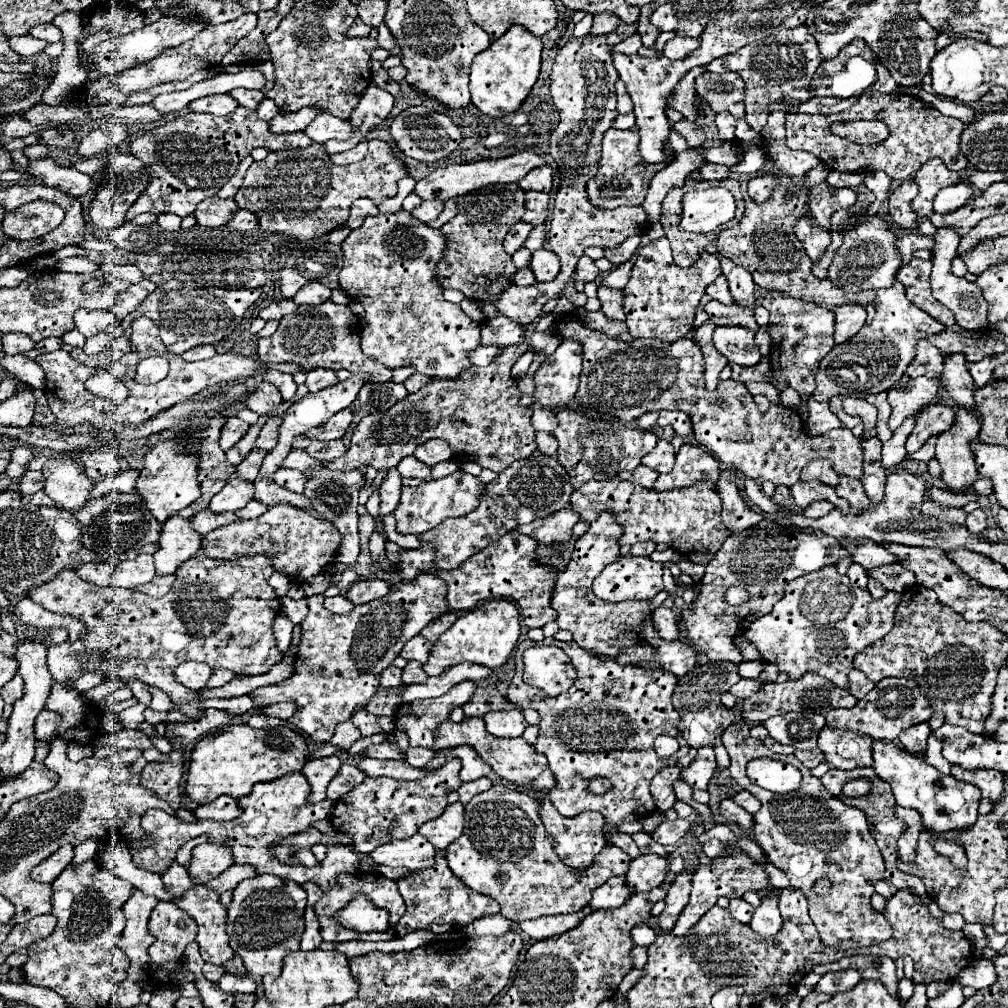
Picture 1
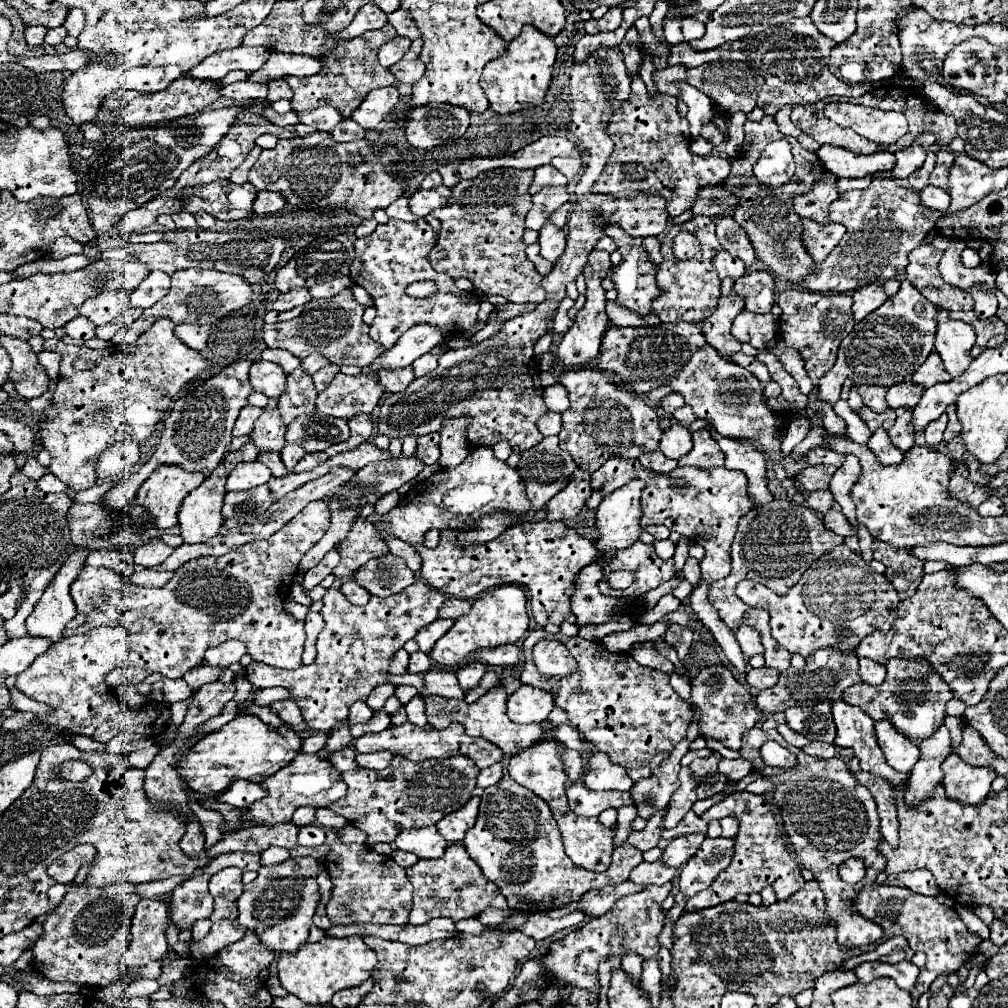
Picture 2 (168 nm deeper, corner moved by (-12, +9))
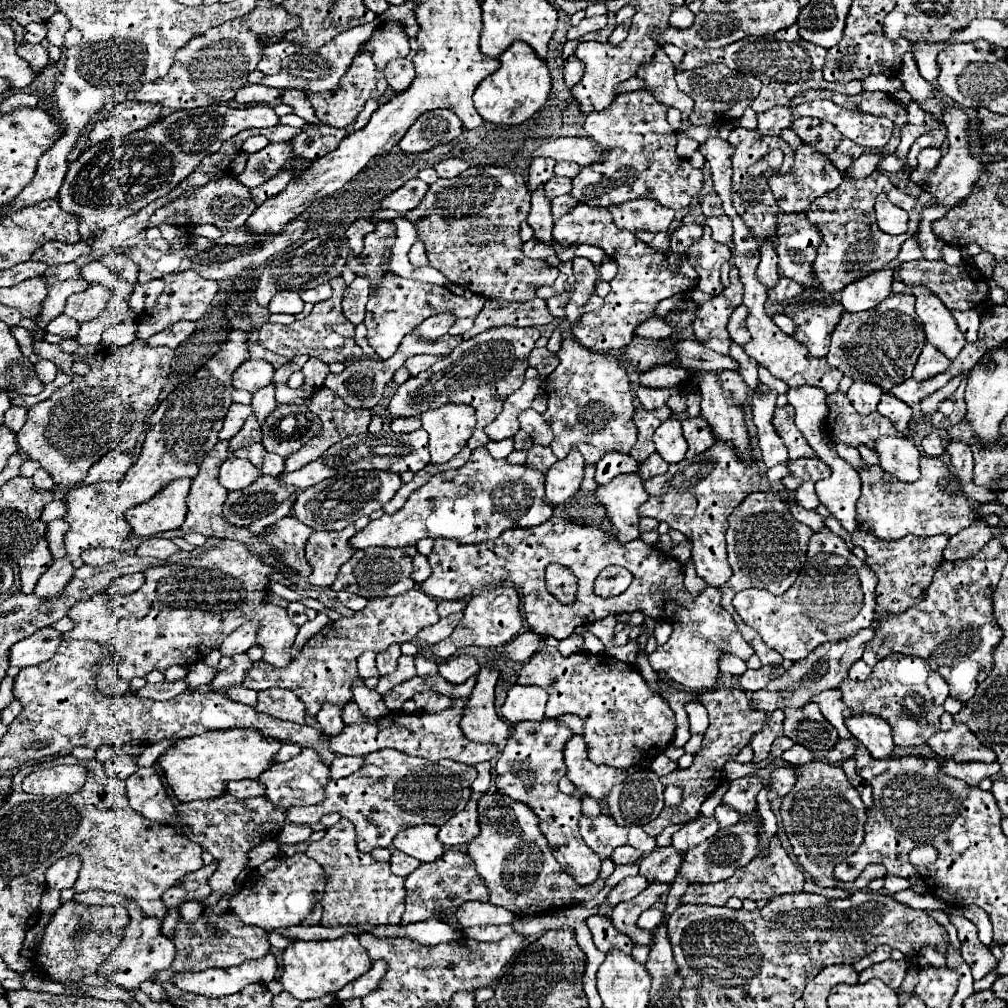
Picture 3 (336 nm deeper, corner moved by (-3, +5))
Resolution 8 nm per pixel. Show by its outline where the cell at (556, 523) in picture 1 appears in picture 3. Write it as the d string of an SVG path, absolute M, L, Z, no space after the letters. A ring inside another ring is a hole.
M572 449L566 455L566 459L558 461L548 471L544 501L554 507L566 503L572 495L576 495L582 479L584 479L584 459L582 459L580 451Z

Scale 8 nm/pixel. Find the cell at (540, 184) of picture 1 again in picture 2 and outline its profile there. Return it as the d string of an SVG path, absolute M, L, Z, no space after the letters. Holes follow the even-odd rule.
M557 157L551 161L553 167L557 167L569 181L573 181L577 177L577 173L581 171L583 167L583 161L581 159L565 159L565 157Z

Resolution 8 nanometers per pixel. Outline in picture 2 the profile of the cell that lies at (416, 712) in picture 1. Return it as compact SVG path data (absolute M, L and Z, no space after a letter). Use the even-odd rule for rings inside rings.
M469 661L465 667L461 667L461 669L457 671L457 679L459 679L461 689L463 689L463 691L473 689L473 687L479 683L479 679L483 677L483 673L485 673L485 665L483 665L483 663L479 663L479 661Z

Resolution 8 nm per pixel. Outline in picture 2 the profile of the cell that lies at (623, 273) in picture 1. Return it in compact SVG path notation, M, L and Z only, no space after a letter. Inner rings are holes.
M645 237L643 245L645 245L649 257L653 259L653 263L661 265L663 263L663 255L661 255L661 241L659 241L659 237Z

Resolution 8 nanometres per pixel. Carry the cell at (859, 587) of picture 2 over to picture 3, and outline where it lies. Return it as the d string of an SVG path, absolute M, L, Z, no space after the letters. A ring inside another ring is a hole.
M826 527L812 535L806 565L784 595L778 597L762 589L744 589L736 593L732 605L742 621L756 629L770 649L778 651L784 659L798 661L826 641L840 641L862 627L870 627L876 607L874 589L876 575Z

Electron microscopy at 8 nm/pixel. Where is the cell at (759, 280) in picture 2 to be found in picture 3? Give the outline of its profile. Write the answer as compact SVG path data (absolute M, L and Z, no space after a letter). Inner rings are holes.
M770 241L760 245L760 265L756 269L756 277L760 279L762 285L766 285L766 289L776 285L778 279L780 279L780 273L778 273L778 255L776 255L774 245Z

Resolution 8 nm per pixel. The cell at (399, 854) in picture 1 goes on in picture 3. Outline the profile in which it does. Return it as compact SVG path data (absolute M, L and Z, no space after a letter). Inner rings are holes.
M434 825L408 827L394 837L392 845L394 845L394 849L408 853L410 857L414 857L422 863L436 861L444 853L444 845L438 841L436 833L438 833L438 827L434 827Z

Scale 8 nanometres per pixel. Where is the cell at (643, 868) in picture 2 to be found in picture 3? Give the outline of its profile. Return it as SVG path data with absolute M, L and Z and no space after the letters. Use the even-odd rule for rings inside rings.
M658 847L640 861L640 875L658 883L672 883L682 865L682 855L672 847Z

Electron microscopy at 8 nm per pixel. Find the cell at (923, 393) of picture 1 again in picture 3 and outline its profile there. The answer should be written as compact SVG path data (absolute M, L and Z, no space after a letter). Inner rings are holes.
M926 343L926 347L924 347L916 367L914 367L912 377L922 383L924 379L932 379L932 377L944 373L948 369L948 365L950 365L950 361L944 355L940 355L940 351L936 351L936 347Z

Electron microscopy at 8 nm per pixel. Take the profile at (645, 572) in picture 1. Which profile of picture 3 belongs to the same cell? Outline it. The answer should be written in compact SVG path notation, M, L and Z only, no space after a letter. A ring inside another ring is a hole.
M578 491L578 495L570 499L570 503L564 503L564 507L556 509L556 515L560 517L552 517L532 529L508 529L498 539L488 543L464 545L448 539L436 539L434 549L428 555L432 575L420 583L422 591L438 601L450 601L464 599L486 587L516 587L522 593L524 615L530 629L538 635L552 635L556 639L566 639L576 627L594 623L608 613L632 613L640 609L644 611L644 615L656 617L658 621L674 619L678 621L678 625L674 625L670 639L652 655L648 655L652 669L664 673L668 679L686 689L712 689L720 673L720 653L732 653L742 661L746 661L754 653L740 635L732 615L720 605L720 591L714 587L706 587L704 593L694 599L684 591L684 567L676 559L660 553L656 547L646 545L640 539L628 545L616 543L616 537L612 537L612 533L604 533L608 527L608 519L602 505L596 501L596 497L592 497L592 493ZM552 563L568 567L578 579L578 591L574 595L576 599L570 605L556 601L556 597L546 591L544 575L546 567ZM608 565L626 567L634 575L634 579L628 591L610 599L602 599L594 595L592 583Z

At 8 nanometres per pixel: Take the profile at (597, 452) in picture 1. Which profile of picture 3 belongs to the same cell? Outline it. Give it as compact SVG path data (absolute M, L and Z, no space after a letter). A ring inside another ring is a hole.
M570 339L562 343L558 357L560 365L546 377L544 391L548 395L548 409L542 415L554 433L550 443L552 453L564 459L576 447L584 455L586 465L596 465L610 451L630 453L638 439L636 425L632 423L636 407L622 361L612 355L588 351Z

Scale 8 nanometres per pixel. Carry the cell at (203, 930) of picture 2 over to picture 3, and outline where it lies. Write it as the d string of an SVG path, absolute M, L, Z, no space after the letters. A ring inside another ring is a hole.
M188 901L180 907L180 917L186 921L186 923L194 923L204 911L204 905L202 903L196 903L196 901Z

